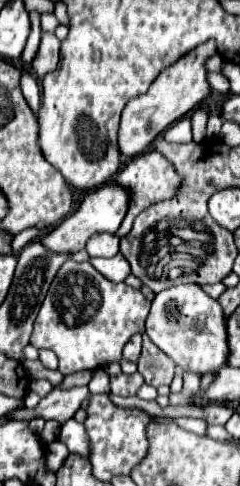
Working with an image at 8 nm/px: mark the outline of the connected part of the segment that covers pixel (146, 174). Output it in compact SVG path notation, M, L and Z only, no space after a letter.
M145 152L145 154L135 156L135 158L115 176L113 182L119 184L121 188L125 188L125 190L129 192L129 210L127 210L127 214L125 214L125 218L123 218L121 226L119 226L119 230L115 232L115 236L119 236L119 238L123 238L123 236L131 230L131 224L133 224L135 216L137 216L141 210L149 208L149 206L155 204L155 202L161 202L161 200L167 200L169 196L173 196L173 192L177 190L177 184L179 184L177 172L173 172L173 164L169 164L169 160L165 160L159 152Z

